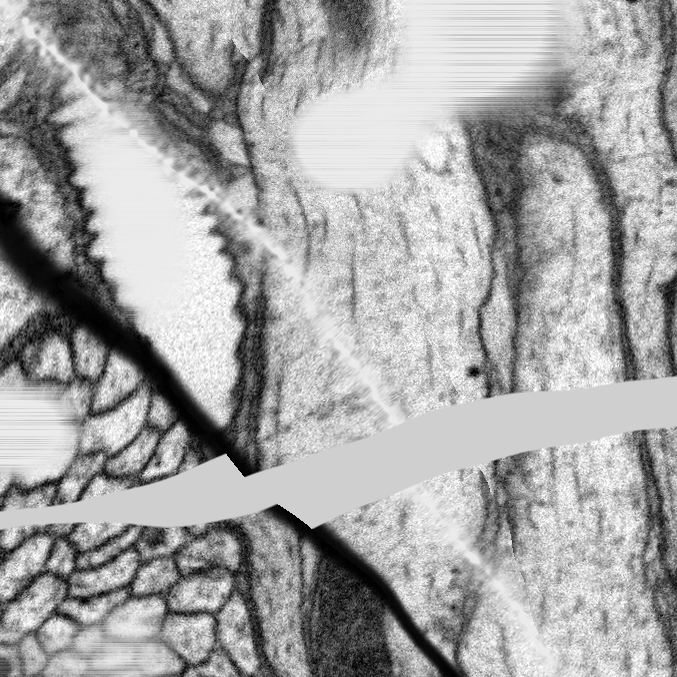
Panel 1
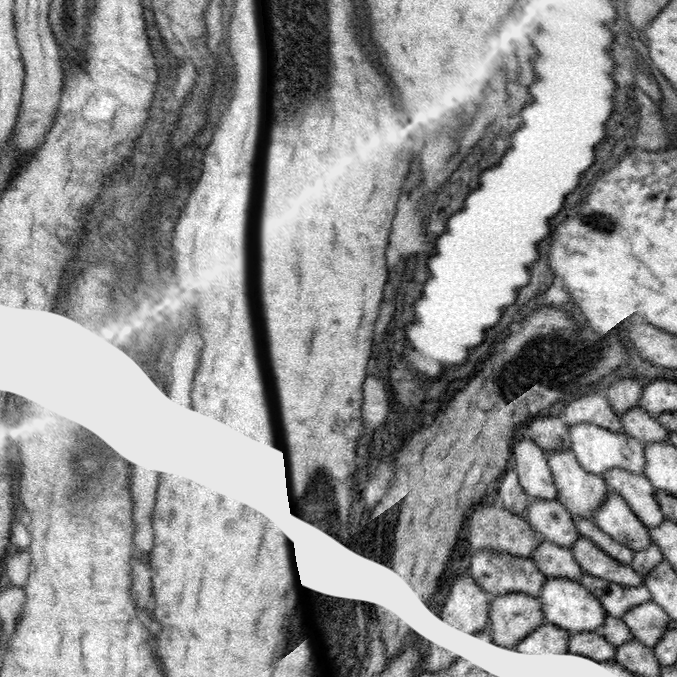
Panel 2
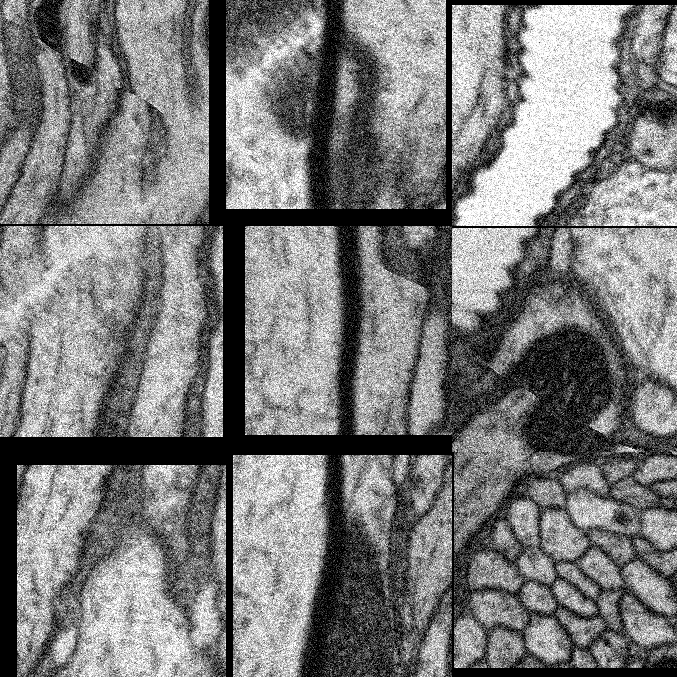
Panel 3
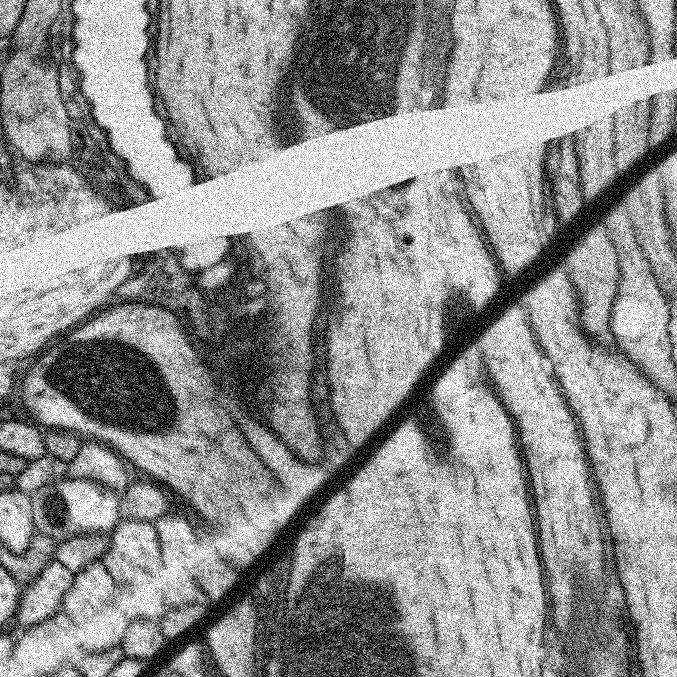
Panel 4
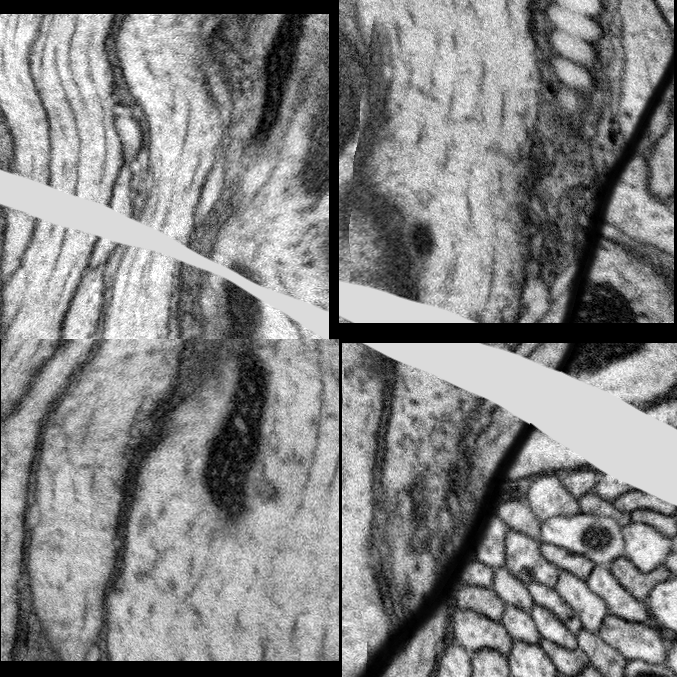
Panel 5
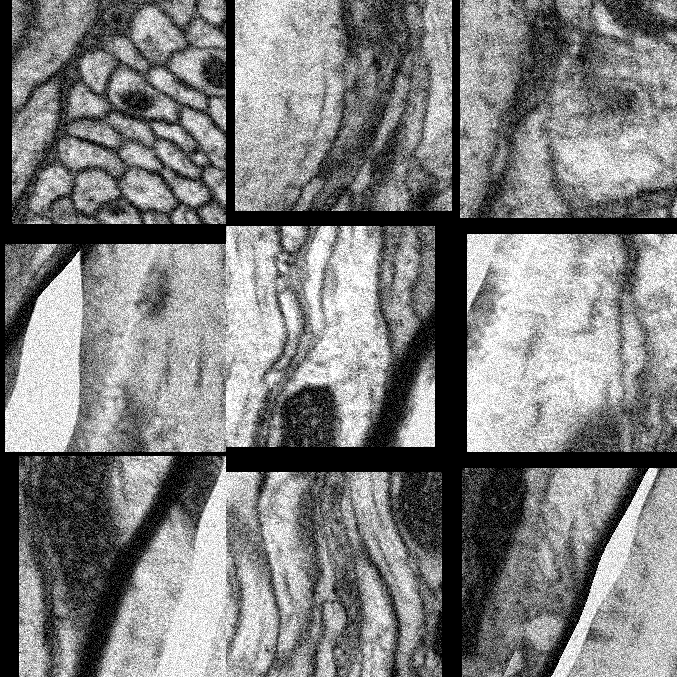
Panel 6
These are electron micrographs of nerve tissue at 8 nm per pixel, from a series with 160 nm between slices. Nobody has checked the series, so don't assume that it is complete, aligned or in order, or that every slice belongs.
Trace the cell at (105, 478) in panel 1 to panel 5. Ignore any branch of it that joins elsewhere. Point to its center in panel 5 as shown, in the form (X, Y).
(591, 610)

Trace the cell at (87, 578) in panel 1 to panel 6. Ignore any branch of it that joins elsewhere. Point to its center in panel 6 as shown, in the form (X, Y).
(171, 157)

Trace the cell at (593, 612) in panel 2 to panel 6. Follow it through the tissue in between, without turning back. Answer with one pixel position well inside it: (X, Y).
(144, 190)

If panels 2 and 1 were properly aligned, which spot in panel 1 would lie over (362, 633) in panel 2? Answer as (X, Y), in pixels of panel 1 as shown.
(306, 633)

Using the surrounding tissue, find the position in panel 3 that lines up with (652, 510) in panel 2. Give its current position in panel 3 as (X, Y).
(624, 550)

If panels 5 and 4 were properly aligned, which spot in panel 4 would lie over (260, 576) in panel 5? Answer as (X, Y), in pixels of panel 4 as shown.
(427, 542)

